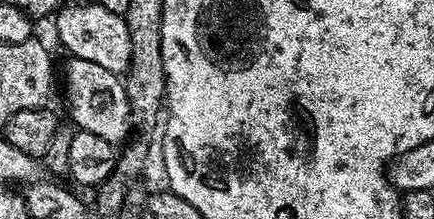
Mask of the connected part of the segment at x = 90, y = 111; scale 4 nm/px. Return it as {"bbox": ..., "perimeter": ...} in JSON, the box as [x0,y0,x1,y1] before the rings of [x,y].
{"bbox":[64,58,134,145],"perimeter":[[[69,58],[67,62],[64,67],[64,91],[68,94],[68,115],[73,119],[71,122],[81,131],[98,133],[98,137],[113,145],[123,144],[133,134],[131,131],[134,124],[123,78],[94,61]]]}

